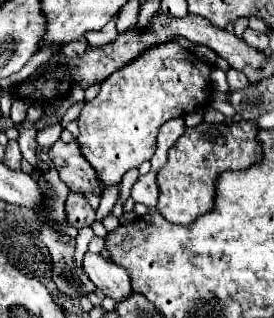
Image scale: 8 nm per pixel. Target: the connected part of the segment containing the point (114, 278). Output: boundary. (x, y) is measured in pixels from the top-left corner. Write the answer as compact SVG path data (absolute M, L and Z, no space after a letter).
M90 252L84 254L82 268L84 268L84 274L96 284L96 288L104 292L104 296L114 298L116 302L130 296L132 286L130 286L130 274L126 272L126 268L104 260L100 254L90 254Z

